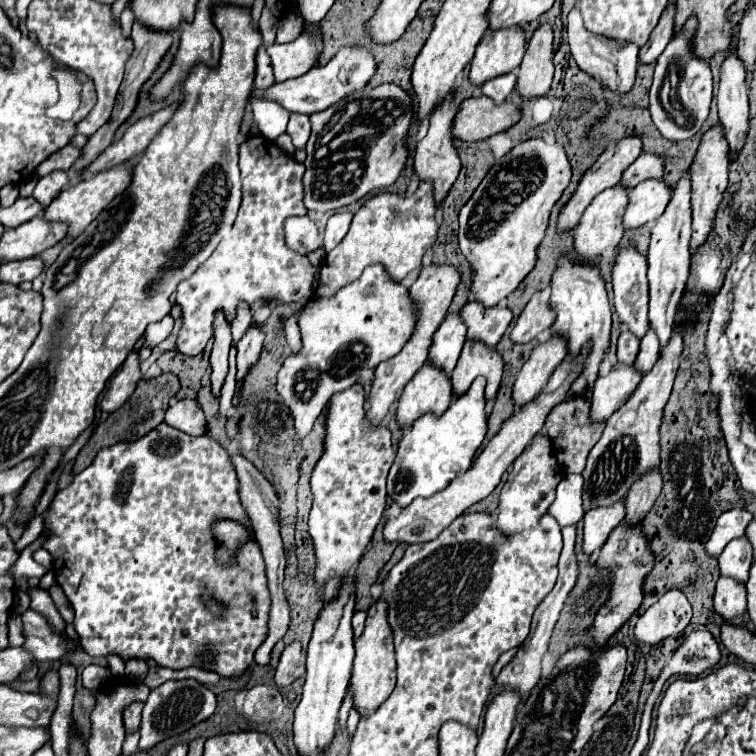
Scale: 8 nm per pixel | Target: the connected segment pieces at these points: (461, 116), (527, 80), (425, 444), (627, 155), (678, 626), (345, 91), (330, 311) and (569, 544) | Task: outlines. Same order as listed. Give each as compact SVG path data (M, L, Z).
M488 96L468 98L460 104L460 112L454 118L452 134L454 138L464 138L468 142L486 140L498 132L506 132L522 118L520 106L512 102L494 104Z
M542 24L532 40L528 42L528 50L520 64L518 72L518 92L524 100L532 100L534 96L542 96L550 90L554 64L552 64L552 24Z
M476 378L462 396L454 398L454 402L442 416L434 416L432 412L428 412L404 430L394 464L388 474L388 494L396 504L404 508L414 498L428 498L444 490L456 478L454 466L458 466L462 472L468 470L488 430L484 386L486 378Z
M630 134L628 138L622 138L622 140L618 140L616 144L608 146L606 152L604 152L604 154L592 164L592 168L584 174L584 178L580 180L580 184L578 184L574 196L570 198L570 202L562 208L560 218L558 218L558 232L576 228L576 222L580 222L580 214L584 214L584 210L586 210L588 204L596 198L596 194L600 194L602 190L606 190L606 188L618 184L620 178L622 178L622 174L624 174L624 170L634 162L636 156L640 156L640 152L642 152L642 140L640 140L638 136L634 136L634 134Z
M680 590L666 592L638 620L634 636L642 642L656 644L668 636L682 634L692 618L692 608Z
M344 46L334 54L334 58L326 66L314 66L308 74L304 74L300 78L274 84L266 92L262 92L262 96L280 102L288 112L314 114L314 112L322 112L324 108L332 106L334 102L348 96L350 92L362 90L370 82L374 72L376 72L376 60L368 48Z
M382 264L368 266L358 280L342 286L330 298L312 298L298 316L302 348L296 356L286 358L282 370L278 372L278 386L276 386L278 394L284 398L284 402L288 404L288 408L292 412L296 436L298 438L306 436L312 430L322 408L328 404L328 400L336 392L342 392L358 382L358 372L364 364L364 356L366 356L366 368L376 368L380 362L392 358L410 340L410 336L414 334L412 330L416 328L416 322L418 322L418 304L410 298L410 292L406 286L402 286L400 282L396 282L388 276L388 272L384 270Z
M576 524L564 526L564 528L562 528L562 538L564 538L564 548L562 548L560 562L558 562L560 574L558 574L556 586L552 588L552 592L550 592L550 594L540 602L540 606L536 608L528 638L522 642L522 646L520 646L518 652L516 652L516 656L502 668L500 676L496 678L496 682L498 682L500 686L510 686L510 688L518 690L518 692L522 694L522 700L528 698L528 690L532 690L532 686L536 686L536 682L540 680L540 660L542 660L542 656L548 652L548 642L550 642L554 624L556 624L556 620L558 620L558 616L560 616L560 610L562 610L562 606L564 606L564 600L568 598L568 594L570 594L570 590L574 588L576 578L578 578L578 562L576 562L576 554L574 554Z

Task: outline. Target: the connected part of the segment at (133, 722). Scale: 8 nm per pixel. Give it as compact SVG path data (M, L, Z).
M134 702L134 706L128 706L124 710L124 726L126 726L128 732L138 730L138 726L140 726L140 712L142 712L142 704L140 702Z

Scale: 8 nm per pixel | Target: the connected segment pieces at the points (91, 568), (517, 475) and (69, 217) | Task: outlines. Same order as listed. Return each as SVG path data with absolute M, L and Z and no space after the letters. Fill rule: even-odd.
M160 424L156 430L146 434L144 438L136 442L118 442L116 446L100 450L100 454L94 458L94 462L80 474L74 476L72 484L64 490L58 490L54 500L50 502L46 516L44 516L44 532L48 534L46 544L42 544L44 550L50 552L52 556L52 572L56 576L56 584L64 590L70 606L74 608L74 630L80 640L80 646L90 654L90 656L108 656L108 654L118 654L124 662L132 658L140 660L154 660L162 668L172 668L172 670L182 670L190 666L198 668L208 668L210 672L216 672L222 678L240 678L248 666L254 662L254 652L256 648L266 640L268 636L268 610L270 610L270 590L268 590L268 580L266 580L266 568L260 552L260 544L256 538L248 538L248 542L240 544L236 552L236 560L230 564L218 564L216 562L216 550L218 542L212 532L212 526L218 520L234 520L242 526L250 526L248 514L242 508L240 494L238 494L238 476L234 470L234 464L228 456L228 452L212 440L212 436L190 436L186 432L174 430L168 424ZM216 600L224 604L222 614L212 614L208 608L208 602ZM252 608L258 610L256 616L252 616Z
M544 434L534 436L530 446L512 464L508 472L508 480L502 488L500 506L498 506L500 530L504 530L504 534L524 534L524 530L530 530L554 502L556 486L562 480L562 476L564 472L560 470L560 464L556 462L550 438Z
M126 164L122 166L116 166L116 168L110 168L110 170L104 170L100 174L94 174L94 176L88 176L84 178L82 182L78 182L76 186L70 186L66 190L60 192L60 196L56 196L56 200L52 200L52 204L46 208L44 216L48 220L62 220L62 222L68 222L68 234L72 238L76 238L94 218L98 218L98 214L116 198L120 196L132 182L132 168Z

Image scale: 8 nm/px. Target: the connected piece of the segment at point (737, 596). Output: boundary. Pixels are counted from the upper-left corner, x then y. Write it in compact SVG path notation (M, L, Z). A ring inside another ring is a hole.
M720 576L716 582L714 608L724 620L742 616L746 612L746 586L734 578Z

